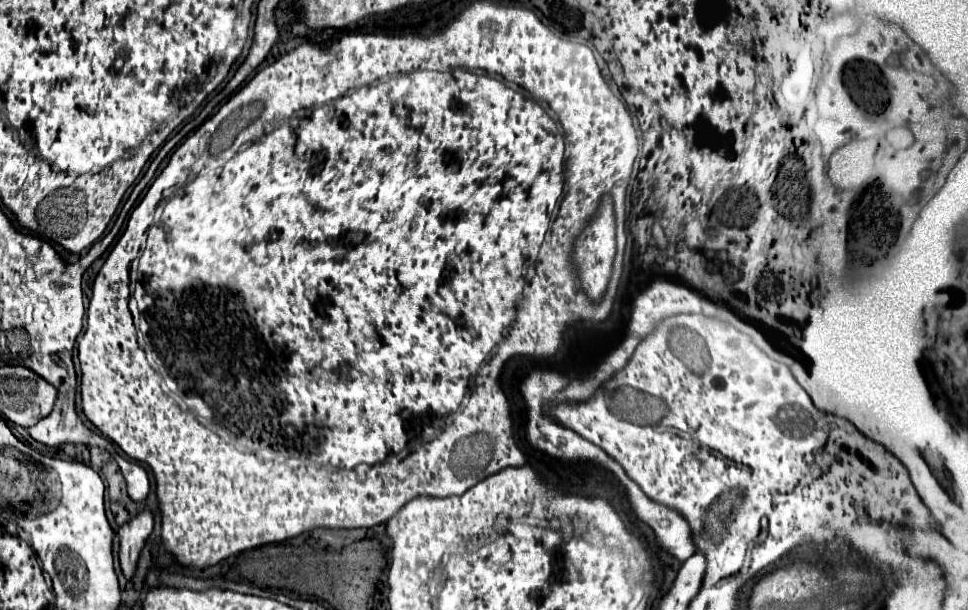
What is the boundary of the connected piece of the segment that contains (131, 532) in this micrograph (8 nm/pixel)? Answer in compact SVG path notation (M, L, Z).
M142 510L132 522L124 524L120 528L120 566L122 572L128 580L132 580L136 566L138 566L138 558L140 552L148 540L148 536L152 534L154 528L154 518L150 510Z

